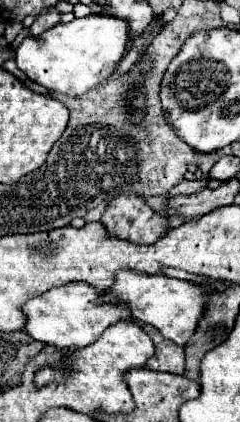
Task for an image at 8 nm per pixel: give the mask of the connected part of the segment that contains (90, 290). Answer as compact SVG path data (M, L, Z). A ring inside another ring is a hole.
M68 283L52 287L46 293L28 299L20 309L26 317L24 331L36 341L54 345L58 349L76 349L94 343L110 325L120 319L132 319L126 305L98 305L98 291L86 283Z

